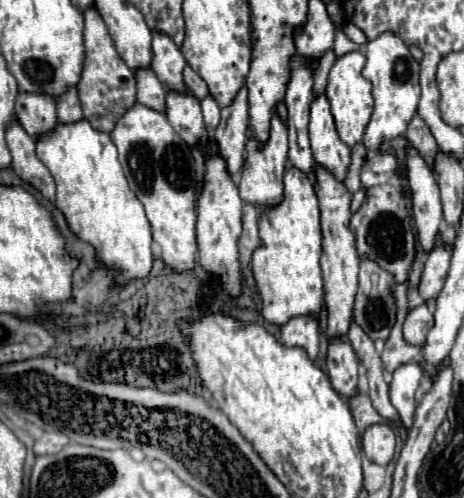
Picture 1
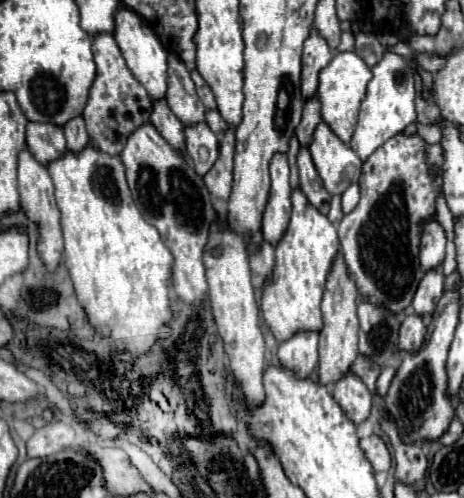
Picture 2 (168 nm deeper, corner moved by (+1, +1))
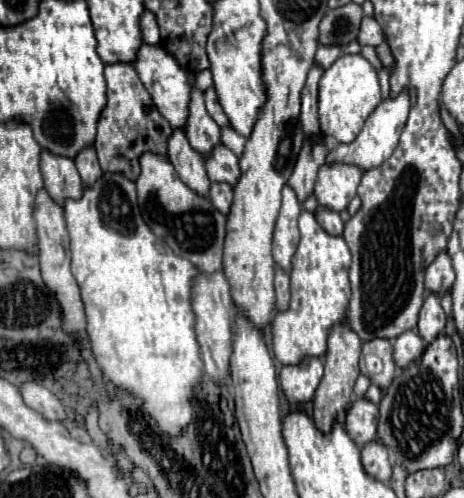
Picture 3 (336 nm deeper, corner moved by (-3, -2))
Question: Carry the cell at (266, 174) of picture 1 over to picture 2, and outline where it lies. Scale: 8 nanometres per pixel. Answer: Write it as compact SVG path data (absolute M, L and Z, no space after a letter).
M276 155L270 163L270 177L272 177L272 191L264 211L262 233L270 245L276 245L280 237L284 237L292 213L290 201L290 167L286 155Z

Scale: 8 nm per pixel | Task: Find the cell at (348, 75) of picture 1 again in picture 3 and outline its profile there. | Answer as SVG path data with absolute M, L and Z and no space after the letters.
M342 54L330 68L324 70L320 78L320 96L318 96L318 114L320 128L326 136L336 138L338 142L352 142L368 114L380 104L380 84L374 66L360 54Z

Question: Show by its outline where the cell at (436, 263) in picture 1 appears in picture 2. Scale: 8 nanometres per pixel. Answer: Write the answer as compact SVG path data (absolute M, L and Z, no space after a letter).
M428 271L424 275L424 279L420 281L418 285L418 291L414 295L414 301L412 301L412 307L414 307L414 313L420 315L420 317L430 317L434 307L436 307L436 301L442 297L444 293L444 277L440 271Z

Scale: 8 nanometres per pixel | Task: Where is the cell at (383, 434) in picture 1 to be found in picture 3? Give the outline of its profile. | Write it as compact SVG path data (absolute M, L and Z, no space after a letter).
M368 442L362 448L362 466L368 474L376 476L382 482L388 482L392 476L392 462L388 450L380 442Z

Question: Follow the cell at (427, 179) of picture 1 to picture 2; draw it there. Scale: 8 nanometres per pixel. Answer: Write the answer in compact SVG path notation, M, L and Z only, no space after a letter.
M436 219L428 221L424 225L424 235L420 243L420 265L424 271L438 269L444 261L444 249L446 249L446 235L444 229Z

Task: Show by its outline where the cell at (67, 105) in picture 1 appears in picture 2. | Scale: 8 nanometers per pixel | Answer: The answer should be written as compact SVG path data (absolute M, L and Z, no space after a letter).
M74 117L72 121L68 121L64 125L64 135L68 141L68 149L72 149L72 153L80 153L80 149L84 149L84 145L90 143L82 117Z

